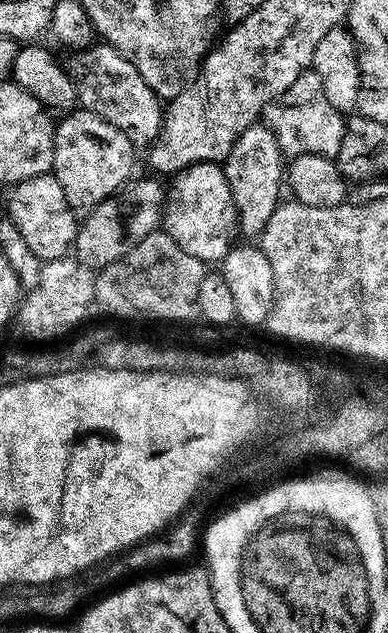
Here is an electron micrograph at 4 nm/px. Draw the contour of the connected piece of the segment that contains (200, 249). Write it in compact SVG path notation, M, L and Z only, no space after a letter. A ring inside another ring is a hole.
M190 163L183 171L176 171L165 191L162 226L170 237L177 241L192 257L197 257L203 264L218 264L232 249L236 242L239 218L233 201L233 193L229 193L229 181L225 177L219 163Z

